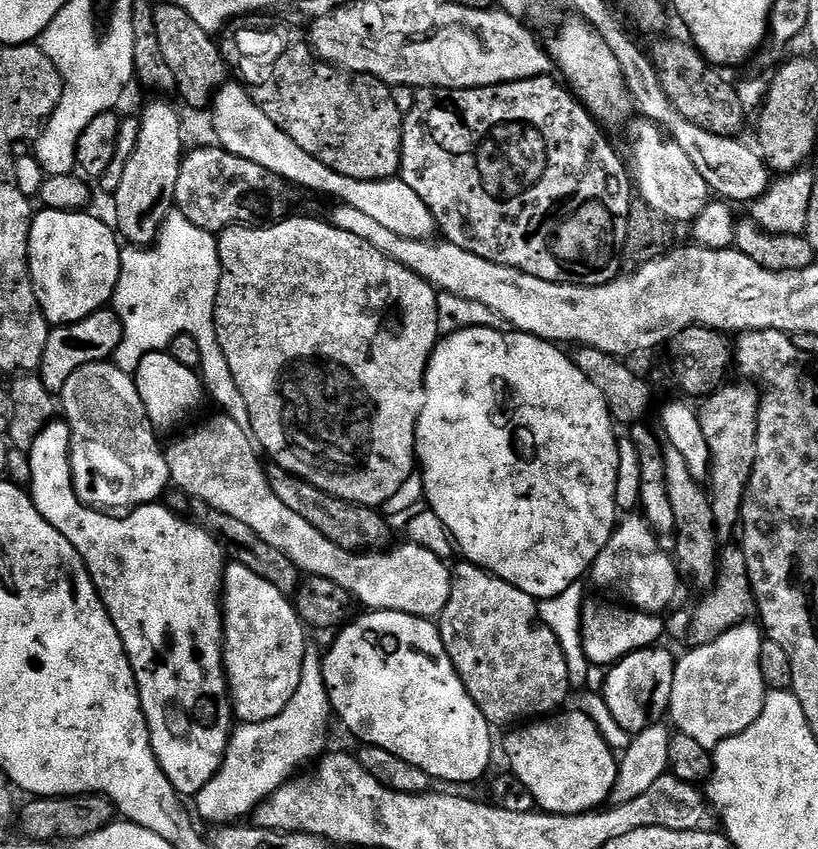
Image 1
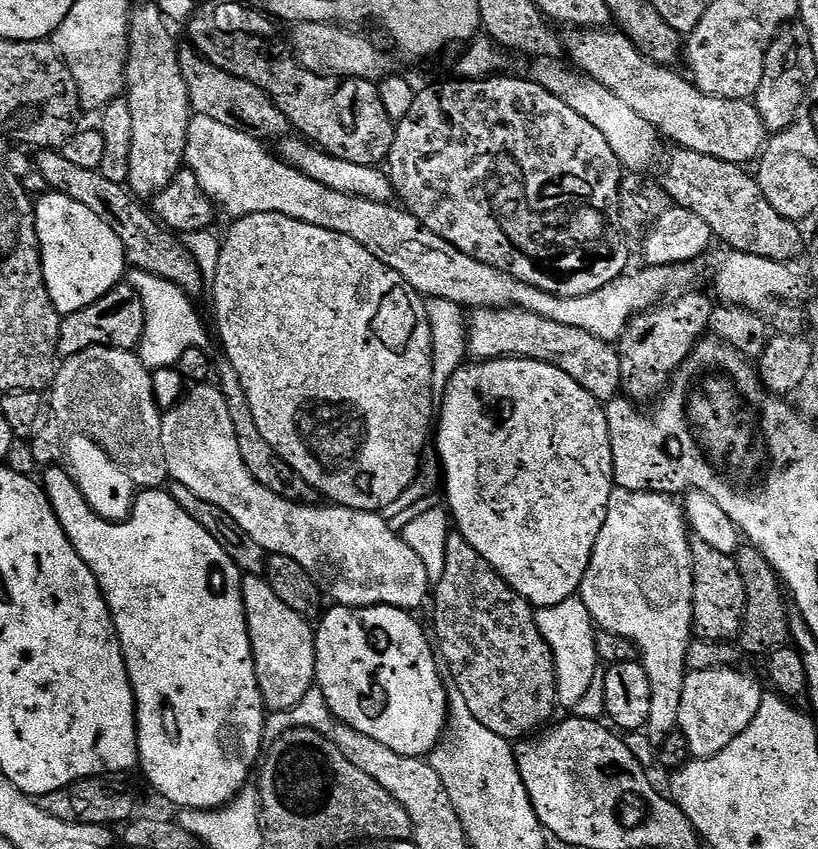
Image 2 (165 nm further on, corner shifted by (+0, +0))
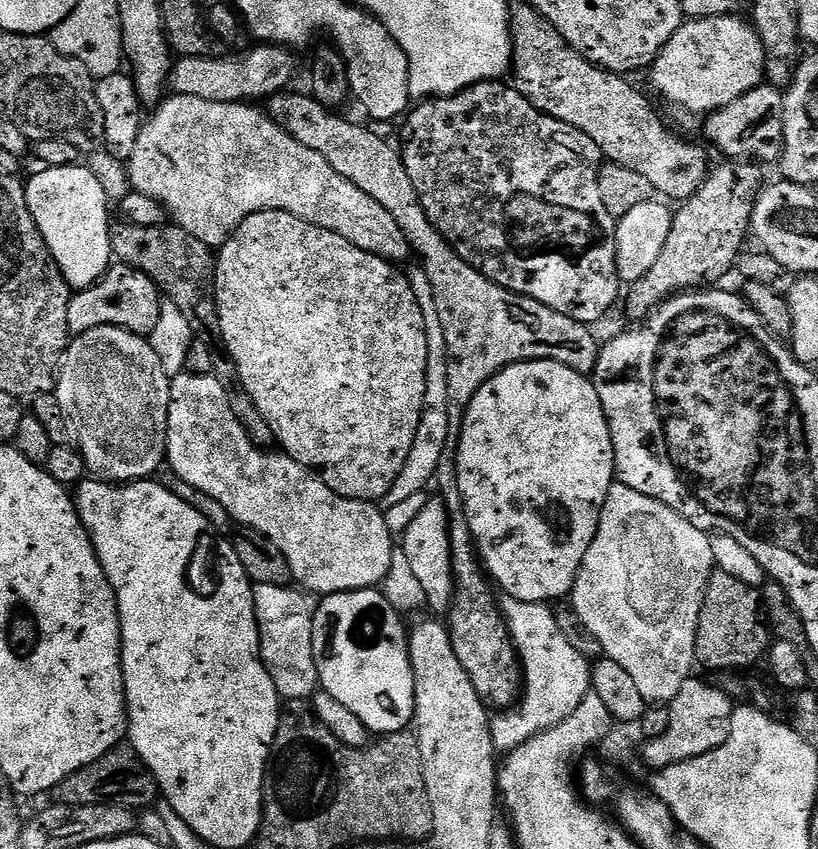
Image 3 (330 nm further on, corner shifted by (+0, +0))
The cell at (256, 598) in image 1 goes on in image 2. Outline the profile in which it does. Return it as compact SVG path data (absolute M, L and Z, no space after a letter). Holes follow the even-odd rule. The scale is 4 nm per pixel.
M263 575L243 577L244 613L250 634L258 686L265 705L272 712L288 712L316 683L316 634L305 617L299 616L274 590Z

